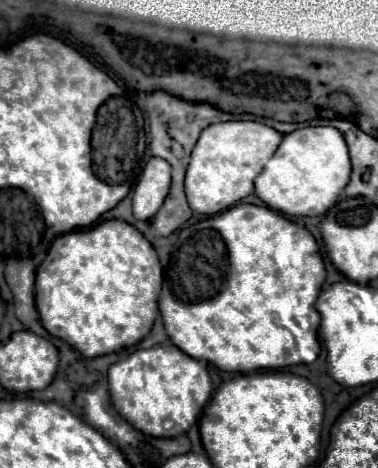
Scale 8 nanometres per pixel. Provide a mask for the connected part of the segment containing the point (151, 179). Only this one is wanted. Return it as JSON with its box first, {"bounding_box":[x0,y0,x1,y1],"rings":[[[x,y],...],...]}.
{"bounding_box":[132,157,172,221],"rings":[[[152,157],[146,163],[132,199],[136,219],[148,221],[158,213],[170,189],[170,173],[172,173],[170,163],[160,157]]]}

